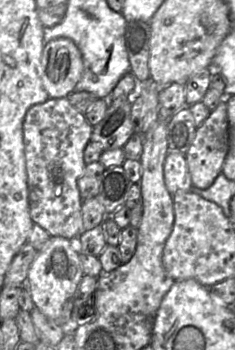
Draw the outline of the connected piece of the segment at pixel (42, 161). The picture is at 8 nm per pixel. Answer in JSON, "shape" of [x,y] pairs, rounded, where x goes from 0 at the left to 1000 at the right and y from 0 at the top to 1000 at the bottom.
{"shape":[[[209,280],[179,297],[132,306],[102,343],[98,409],[115,489],[123,606],[145,640],[191,654],[213,674],[319,686],[353,663],[349,569],[332,511],[362,483],[357,426],[387,403],[396,360],[362,326],[319,311],[289,280]]]}

